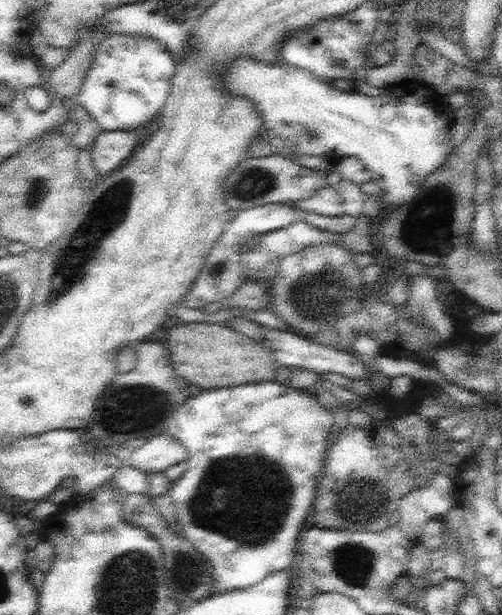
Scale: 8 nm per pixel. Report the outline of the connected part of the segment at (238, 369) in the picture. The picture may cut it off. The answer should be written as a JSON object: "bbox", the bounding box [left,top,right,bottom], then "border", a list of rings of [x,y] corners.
{"bbox":[158,322,279,389],"border":[[[179,322],[167,333],[159,333],[158,339],[165,339],[169,345],[170,360],[175,371],[193,385],[201,385],[201,389],[273,381],[277,375],[279,365],[271,350],[226,323]]]}

